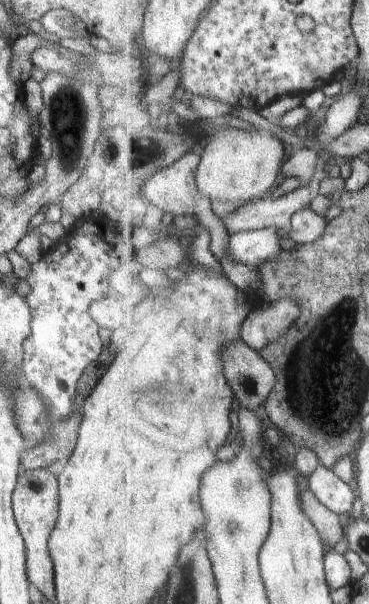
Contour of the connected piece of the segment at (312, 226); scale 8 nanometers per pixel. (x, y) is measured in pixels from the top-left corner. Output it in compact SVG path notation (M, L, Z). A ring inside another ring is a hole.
M312 209L300 211L294 218L288 231L289 238L300 244L312 244L319 241L327 231L328 220Z

